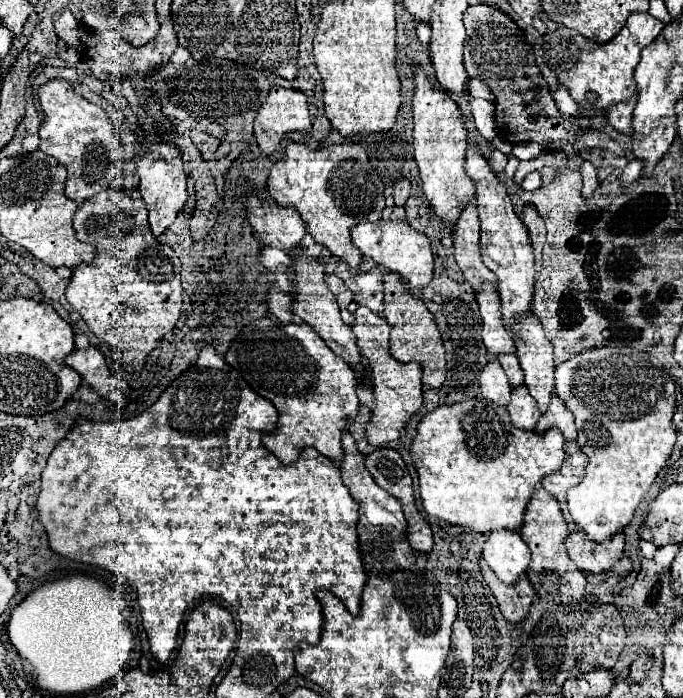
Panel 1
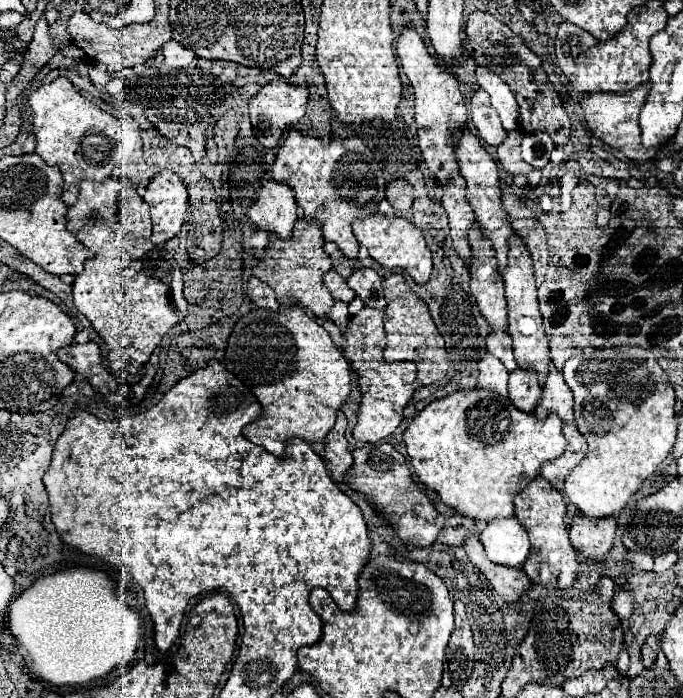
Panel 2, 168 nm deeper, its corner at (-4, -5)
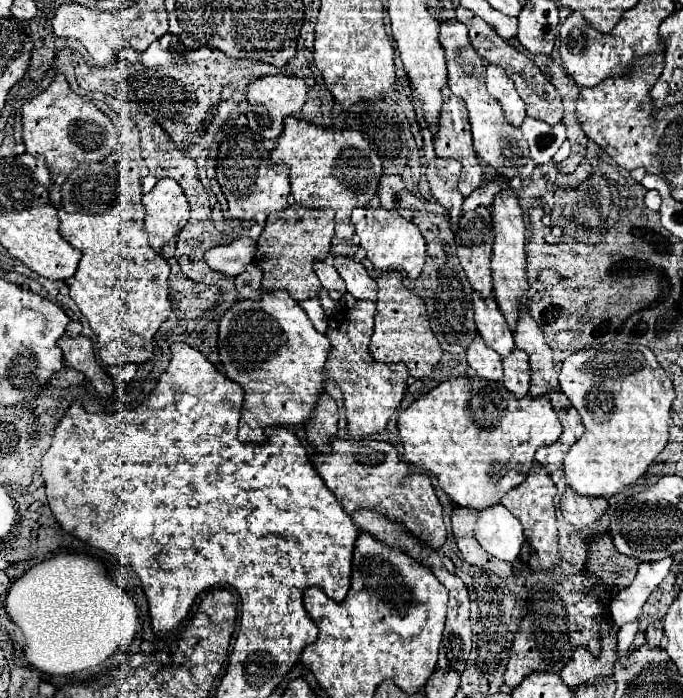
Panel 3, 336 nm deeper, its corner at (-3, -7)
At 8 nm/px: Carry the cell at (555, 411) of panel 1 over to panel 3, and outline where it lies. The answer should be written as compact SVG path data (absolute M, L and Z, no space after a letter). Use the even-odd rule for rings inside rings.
M525 313L527 317L521 317L521 325L517 325L517 333L513 333L515 337L515 345L523 351L527 351L529 355L529 363L531 363L531 387L529 387L529 395L531 397L549 397L551 391L561 393L561 385L559 385L559 369L553 363L553 353L549 349L549 345L543 339L541 329L537 327L537 323L531 319L529 313Z

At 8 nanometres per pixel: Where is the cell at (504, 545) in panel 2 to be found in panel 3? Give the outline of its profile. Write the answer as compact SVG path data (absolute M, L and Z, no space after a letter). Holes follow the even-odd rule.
M493 505L479 513L475 537L489 555L509 563L519 559L521 547L525 543L521 523L503 505Z

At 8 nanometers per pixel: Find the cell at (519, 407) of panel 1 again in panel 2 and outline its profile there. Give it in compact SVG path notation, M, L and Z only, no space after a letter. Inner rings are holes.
M518 367L516 371L510 373L510 381L508 381L508 393L510 393L510 401L524 413L532 413L534 407L538 405L540 399L540 383L538 383L538 375L534 375L534 371L522 371L522 367Z

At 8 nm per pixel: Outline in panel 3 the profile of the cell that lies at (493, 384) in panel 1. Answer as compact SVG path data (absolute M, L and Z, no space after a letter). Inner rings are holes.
M475 337L473 345L467 349L467 363L471 367L471 373L489 379L489 381L503 381L503 363L497 351L489 349L479 337Z

